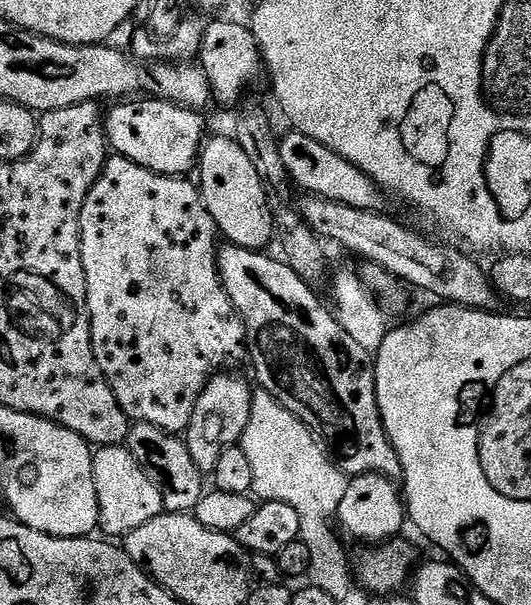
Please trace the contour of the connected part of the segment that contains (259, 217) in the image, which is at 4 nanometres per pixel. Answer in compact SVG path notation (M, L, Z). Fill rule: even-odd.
M233 136L210 137L202 142L202 152L198 158L196 174L197 184L200 186L202 202L212 215L214 225L219 234L229 244L239 245L242 249L267 248L266 244L276 237L276 226L272 211L269 209L264 183L251 164L247 152Z

